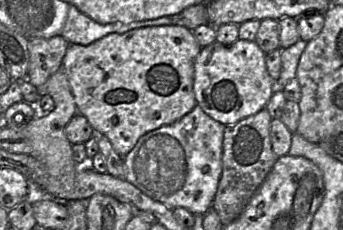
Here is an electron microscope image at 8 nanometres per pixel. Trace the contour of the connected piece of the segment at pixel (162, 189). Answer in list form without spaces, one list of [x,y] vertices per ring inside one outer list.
[[[197,104],[174,123],[163,125],[139,138],[134,148],[124,156],[124,179],[171,209],[183,207],[193,214],[205,214],[212,208],[222,175],[224,131],[225,125],[211,118]]]

